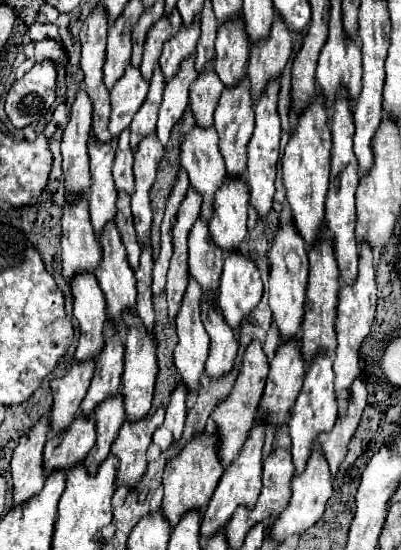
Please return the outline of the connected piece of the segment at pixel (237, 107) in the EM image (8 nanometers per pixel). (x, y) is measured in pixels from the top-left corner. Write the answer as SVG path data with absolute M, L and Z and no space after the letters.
M249 80L239 82L235 88L225 88L221 94L221 100L215 110L215 130L219 134L219 150L225 158L227 176L243 176L247 172L247 142L251 140L255 126L255 112L253 112L253 98L249 94Z

